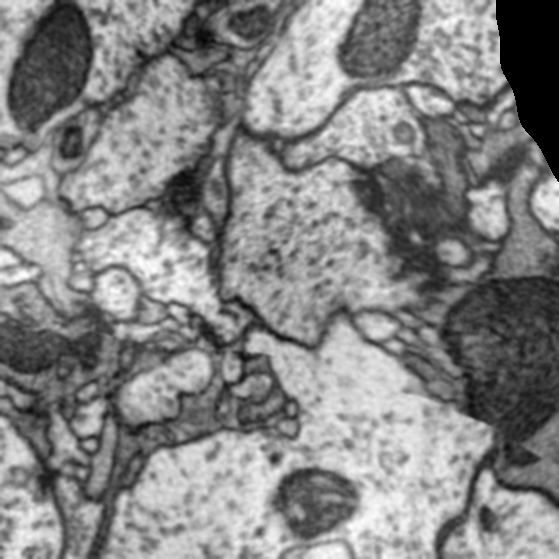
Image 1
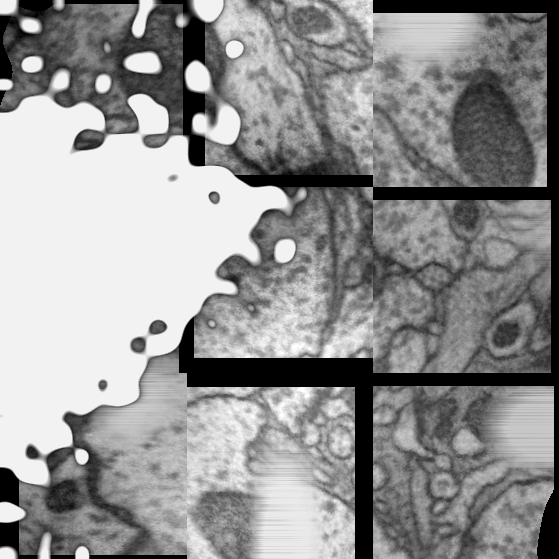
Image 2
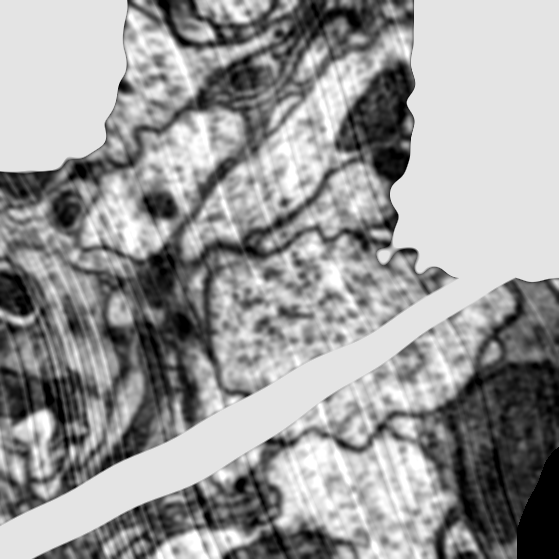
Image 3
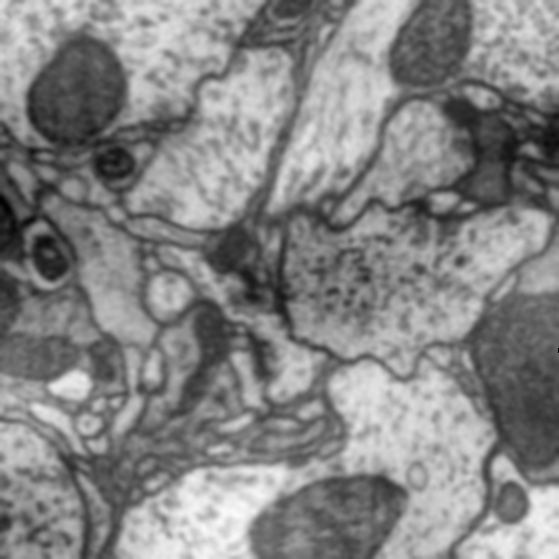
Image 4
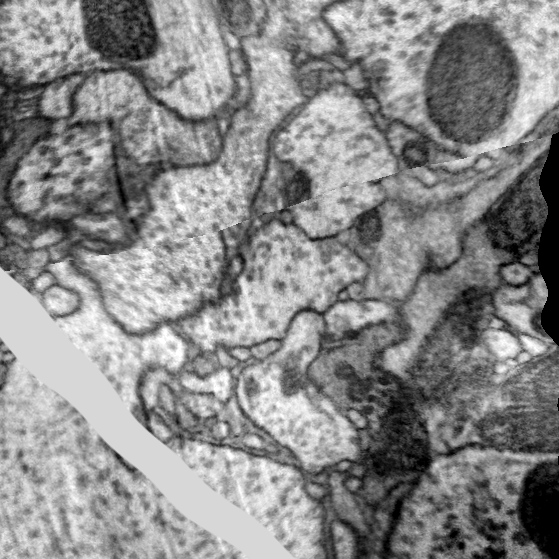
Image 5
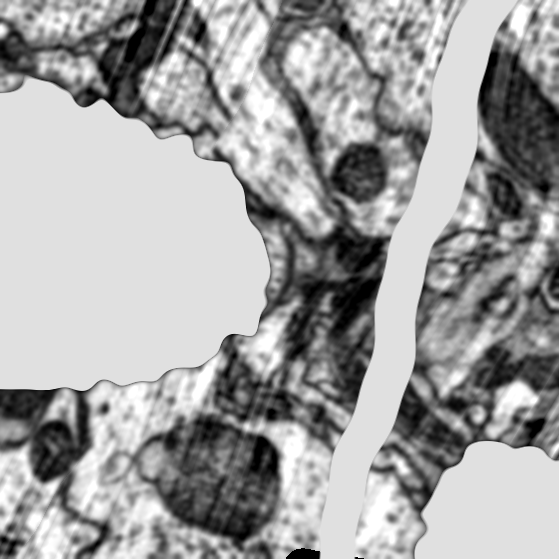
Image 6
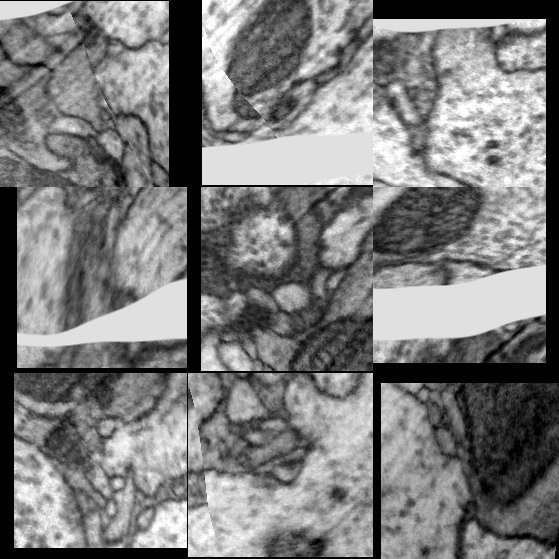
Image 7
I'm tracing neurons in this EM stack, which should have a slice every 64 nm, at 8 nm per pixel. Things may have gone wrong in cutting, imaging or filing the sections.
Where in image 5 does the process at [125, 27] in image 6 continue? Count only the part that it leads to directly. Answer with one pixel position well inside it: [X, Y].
[56, 97]

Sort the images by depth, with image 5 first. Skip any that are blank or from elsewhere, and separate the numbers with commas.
5, 7, 1, 2, 4, 3, 6

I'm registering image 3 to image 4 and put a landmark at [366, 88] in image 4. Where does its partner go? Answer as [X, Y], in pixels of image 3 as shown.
[316, 153]

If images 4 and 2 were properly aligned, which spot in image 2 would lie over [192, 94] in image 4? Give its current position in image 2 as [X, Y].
[398, 132]

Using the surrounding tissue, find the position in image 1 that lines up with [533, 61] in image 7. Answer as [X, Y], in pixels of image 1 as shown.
[319, 153]

